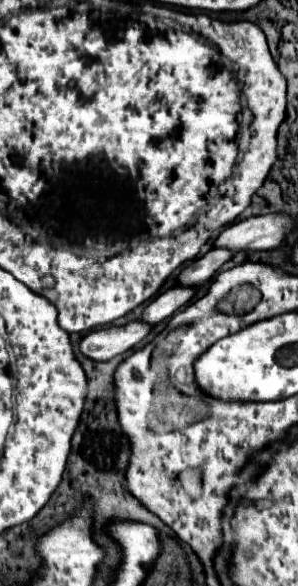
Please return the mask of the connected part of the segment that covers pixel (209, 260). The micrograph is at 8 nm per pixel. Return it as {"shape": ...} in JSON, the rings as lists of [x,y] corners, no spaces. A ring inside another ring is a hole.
{"shape":[[[213,247],[209,253],[205,253],[203,257],[195,259],[189,267],[185,267],[185,269],[181,271],[181,275],[177,277],[177,283],[179,283],[179,285],[193,285],[193,287],[203,285],[203,283],[207,283],[207,281],[215,275],[215,271],[217,271],[223,263],[227,263],[233,255],[235,255],[235,253],[231,253],[231,249]]]}

